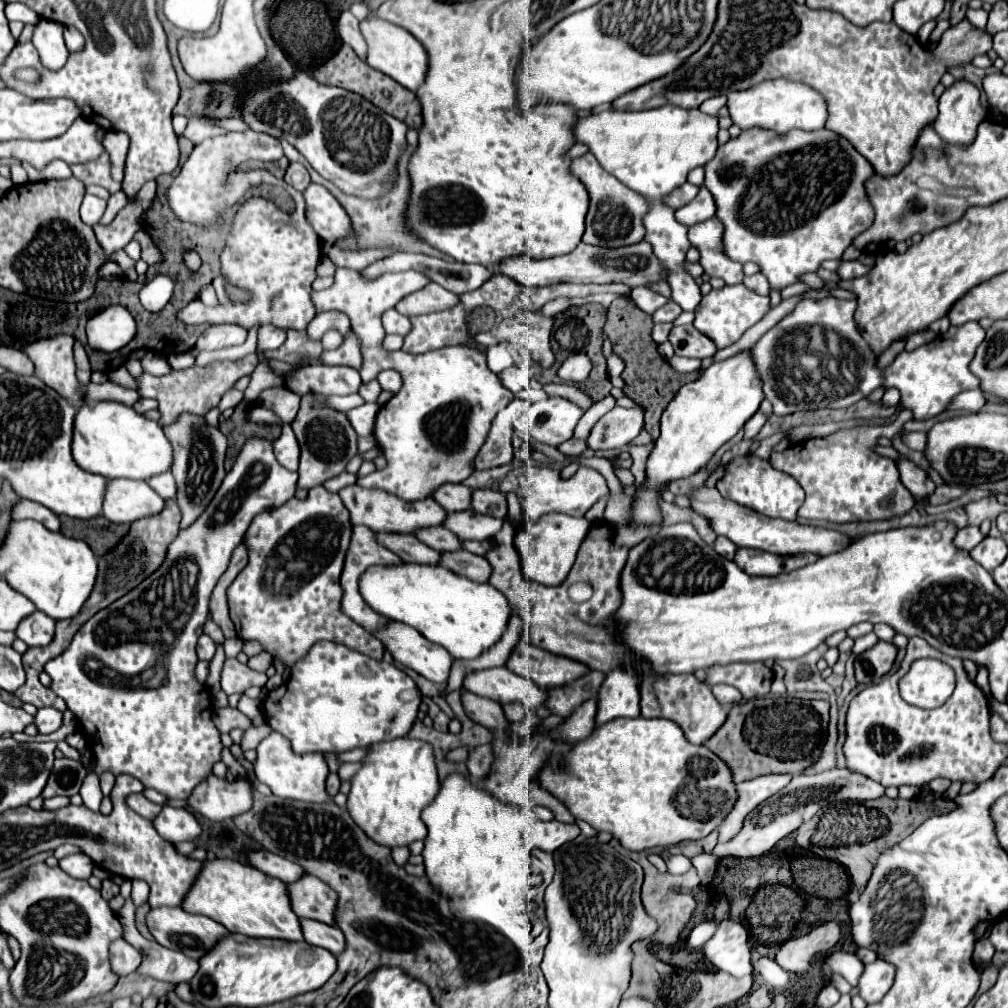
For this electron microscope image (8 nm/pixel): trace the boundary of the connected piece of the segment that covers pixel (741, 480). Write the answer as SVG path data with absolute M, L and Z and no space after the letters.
M744 454L744 456L734 456L724 472L724 478L718 480L716 488L720 490L720 494L728 500L734 500L738 504L744 504L746 508L752 508L768 518L782 518L782 520L796 520L796 512L804 502L804 490L800 488L800 484L780 472L774 470L766 460L752 456L752 454Z

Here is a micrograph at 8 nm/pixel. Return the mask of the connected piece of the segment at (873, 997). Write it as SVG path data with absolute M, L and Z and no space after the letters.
M878 958L876 962L868 964L860 982L858 982L858 988L860 988L860 996L872 1004L872 1002L880 1002L880 998L890 990L892 982L894 982L894 974L896 974L896 968Z

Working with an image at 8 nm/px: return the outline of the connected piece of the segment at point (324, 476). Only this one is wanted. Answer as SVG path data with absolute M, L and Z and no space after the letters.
M314 394L302 396L300 410L298 410L296 418L292 420L292 428L294 428L294 434L296 434L300 450L302 450L298 486L302 486L306 490L320 486L322 482L342 474L346 470L346 464L358 454L358 434L352 428L346 412L316 406Z

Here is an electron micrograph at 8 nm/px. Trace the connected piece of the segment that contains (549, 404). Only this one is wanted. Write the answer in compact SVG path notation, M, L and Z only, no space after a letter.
M550 396L528 408L526 430L536 442L558 448L574 436L574 428L582 416L584 410L574 402Z

